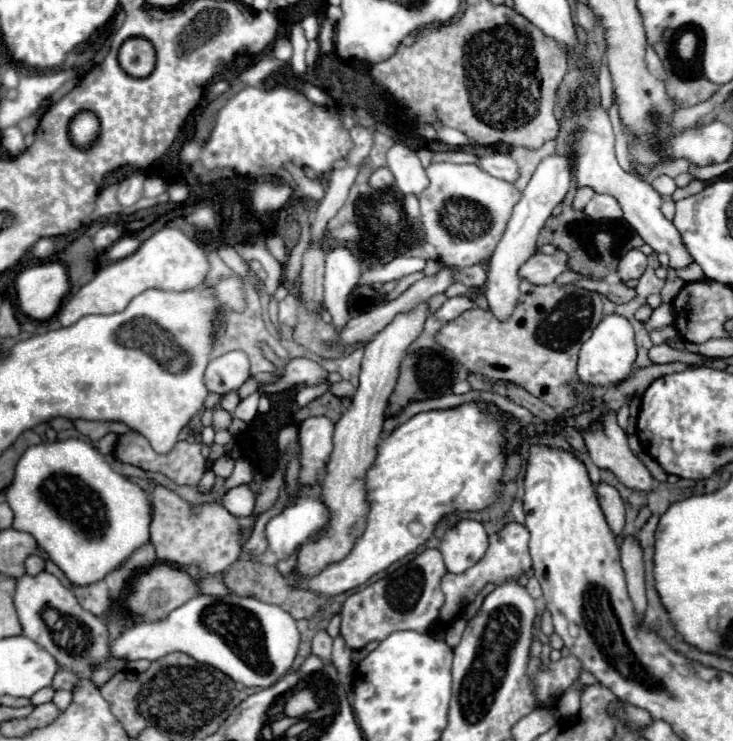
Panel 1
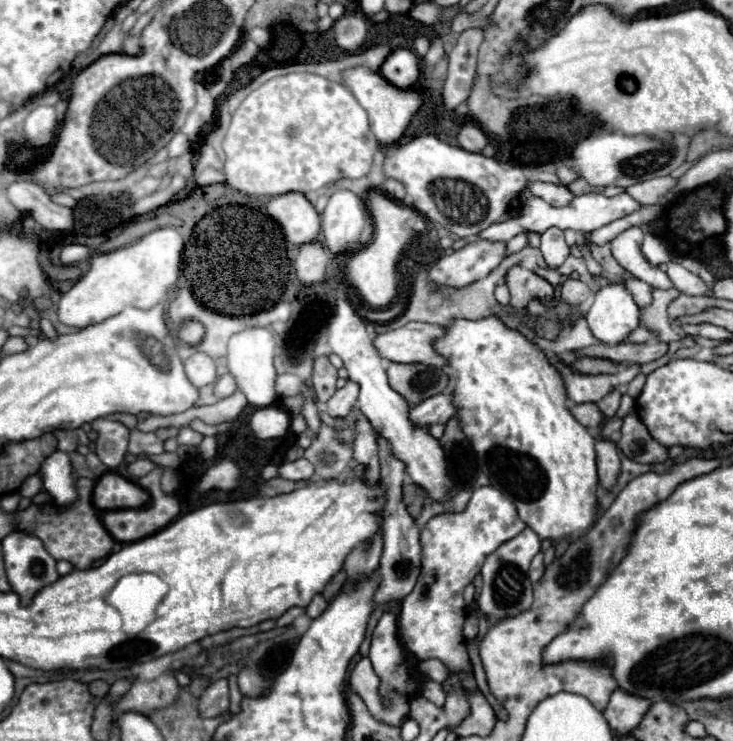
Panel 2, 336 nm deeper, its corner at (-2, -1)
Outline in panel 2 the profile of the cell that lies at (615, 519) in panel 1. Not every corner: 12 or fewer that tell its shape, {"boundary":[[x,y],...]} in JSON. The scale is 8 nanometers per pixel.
{"boundary":[[596,441],[598,479],[612,489],[620,457],[612,441]]}

